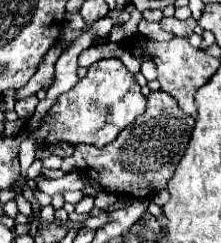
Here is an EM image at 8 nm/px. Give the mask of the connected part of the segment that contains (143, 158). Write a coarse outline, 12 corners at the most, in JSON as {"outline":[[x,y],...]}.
{"outline":[[170,93],[76,167],[106,193],[166,189],[196,119]]}

